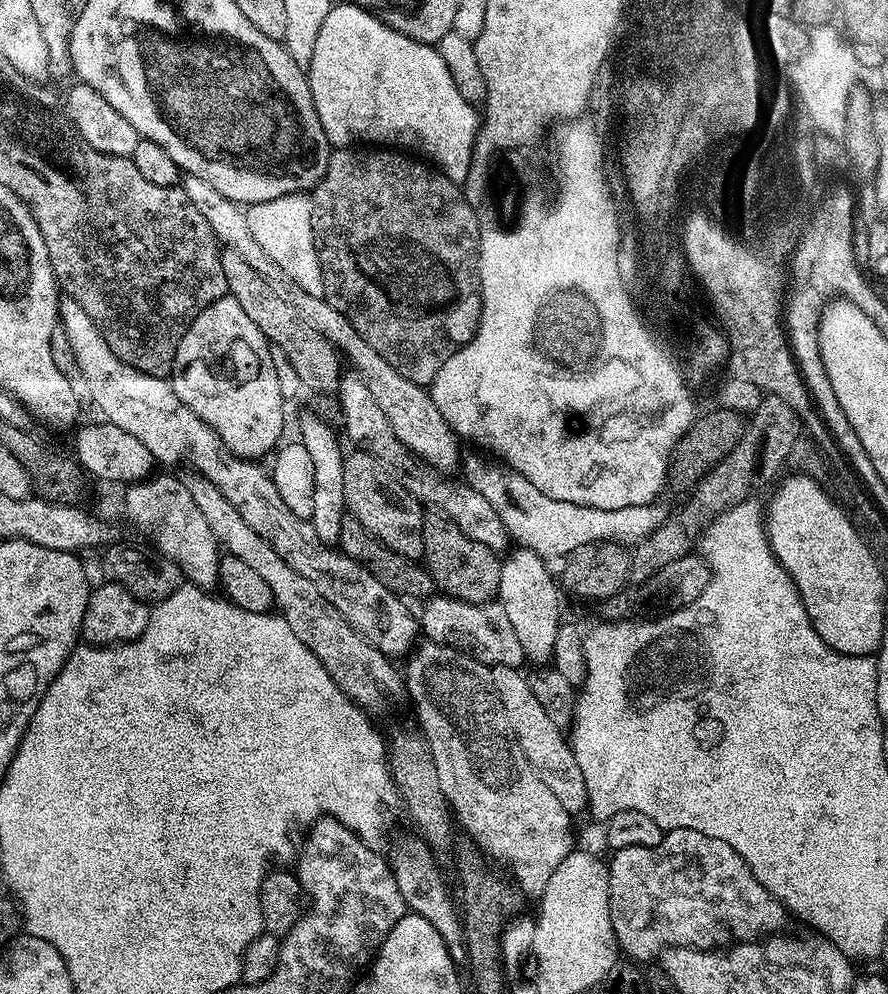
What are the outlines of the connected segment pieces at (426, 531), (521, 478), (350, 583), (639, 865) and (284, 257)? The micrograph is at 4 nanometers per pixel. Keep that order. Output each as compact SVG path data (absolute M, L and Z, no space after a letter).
M428 514L422 526L424 539L423 559L430 569L437 589L445 596L457 596L459 600L473 602L492 598L499 590L501 557L490 546L482 546L474 538L468 538L448 516Z
M465 455L462 460L467 484L490 506L494 506L498 518L502 518L502 526L506 526L509 537L513 541L528 547L540 556L547 553L568 555L587 544L599 544L602 540L615 540L628 546L633 542L644 540L651 535L662 521L662 514L655 503L642 506L622 506L622 510L598 510L594 506L578 506L574 502L558 502L558 498L550 498L550 494L542 494L530 478L521 472L515 472L503 462L491 464L480 456Z
M102 338L83 340L75 348L75 354L79 359L83 375L86 379L88 378L88 384L92 387L92 396L96 399L97 406L104 411L103 419L107 423L126 430L126 434L134 434L134 438L138 438L138 442L142 442L142 446L146 446L146 450L150 450L153 461L160 463L161 460L164 464L174 464L178 460L185 460L192 467L189 469L195 470L210 482L214 482L214 486L218 486L218 490L222 490L222 494L228 499L230 506L234 506L238 510L238 514L242 514L242 518L246 518L249 526L259 536L266 538L266 542L270 542L274 551L291 568L298 570L298 574L302 574L302 578L310 578L310 582L314 582L314 586L322 594L322 598L326 598L326 602L330 602L330 606L334 606L334 610L338 610L342 614L342 618L346 618L350 627L362 639L369 640L379 652L384 653L389 658L397 658L396 656L404 658L413 651L418 640L416 637L416 632L418 636L418 620L414 612L411 612L404 605L407 603L395 592L388 589L381 580L376 579L370 569L347 556L345 552L341 552L339 547L325 544L314 530L311 519L294 514L290 510L290 506L286 506L286 502L282 502L282 494L278 494L276 483L272 481L269 469L265 465L264 468L260 465L263 463L256 460L246 460L243 456L235 456L222 442L220 435L201 416L196 414L194 410L182 407L178 394L165 377L151 376L142 370L130 367L129 364L122 362L115 356L110 350L110 346Z
M674 828L665 831L662 842L658 846L626 846L617 848L611 853L612 860L607 861L608 865L608 885L610 886L610 922L614 926L616 942L621 953L633 956L633 961L644 962L640 960L652 960L668 951L670 948L702 948L705 950L716 950L721 946L719 944L735 945L737 942L756 942L761 937L767 938L773 934L779 933L784 924L784 915L786 909L781 904L779 898L770 894L758 878L750 870L747 862L738 854L738 850L733 850L731 846L726 846L722 838L710 838L710 834L698 834L698 830L686 830L685 828Z
M295 192L270 202L258 202L247 209L247 233L262 252L265 252L306 294L323 296L324 279L312 229L312 201L305 193Z

